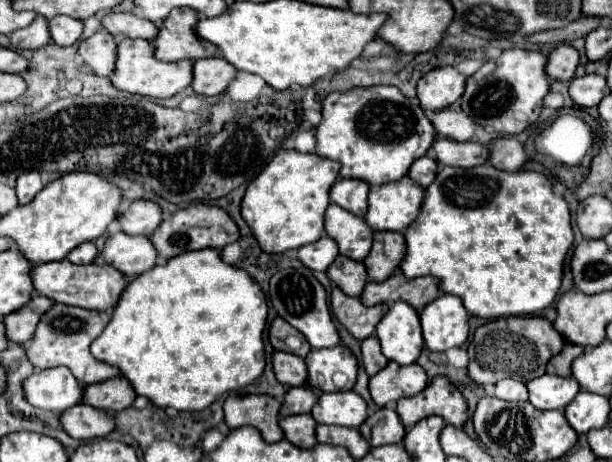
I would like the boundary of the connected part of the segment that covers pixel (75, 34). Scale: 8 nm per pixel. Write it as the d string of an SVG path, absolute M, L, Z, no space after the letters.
M54 16L48 22L48 26L50 26L52 40L56 44L60 44L60 46L74 44L82 36L82 30L84 30L84 22L82 20L68 18L68 16Z

